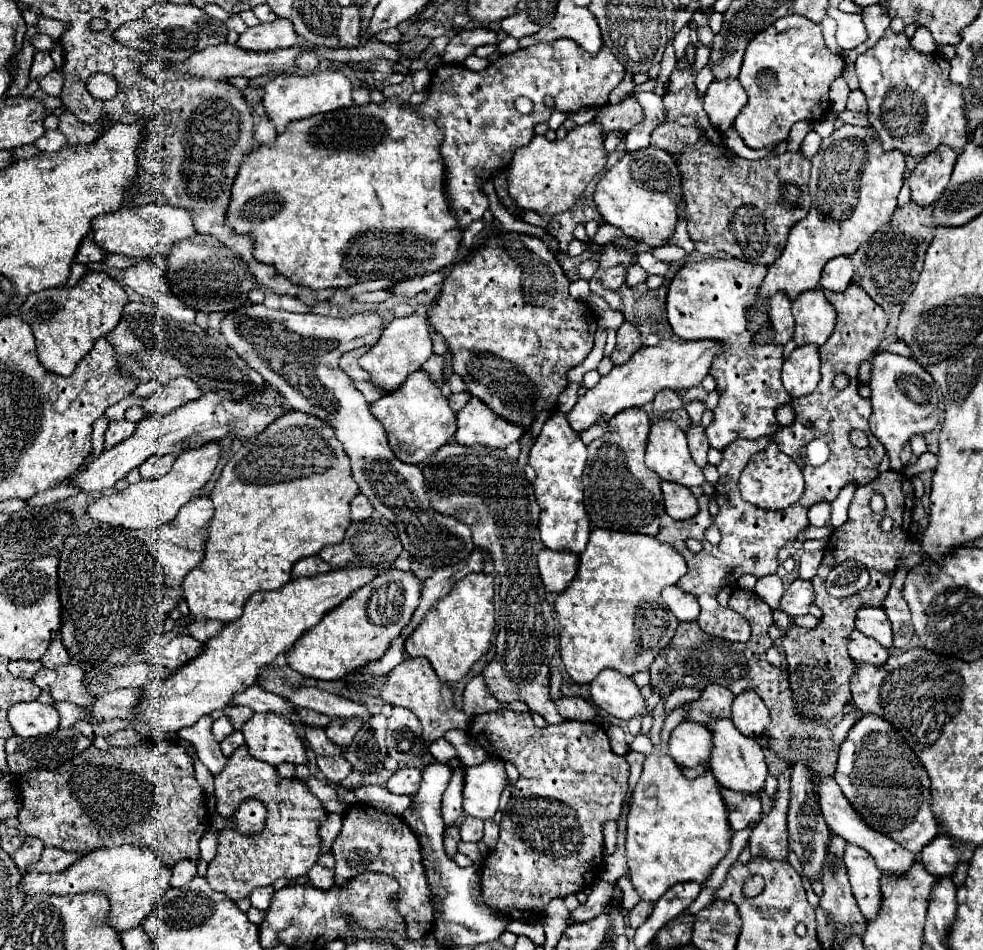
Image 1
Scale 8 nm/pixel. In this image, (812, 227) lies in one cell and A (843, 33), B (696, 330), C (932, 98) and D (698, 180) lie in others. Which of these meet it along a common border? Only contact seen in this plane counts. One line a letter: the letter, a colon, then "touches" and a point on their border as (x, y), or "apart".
A: apart
B: touches (760, 289)
C: touches (882, 145)
D: touches (798, 221)

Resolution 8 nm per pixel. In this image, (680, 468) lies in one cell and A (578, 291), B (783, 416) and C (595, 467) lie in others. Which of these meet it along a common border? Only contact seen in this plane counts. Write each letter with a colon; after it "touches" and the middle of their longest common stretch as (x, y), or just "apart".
A: apart
B: apart
C: touches (644, 454)

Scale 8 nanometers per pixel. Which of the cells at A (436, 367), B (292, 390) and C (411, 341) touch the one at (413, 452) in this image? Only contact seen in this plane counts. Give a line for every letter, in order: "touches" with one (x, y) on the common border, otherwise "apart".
A: touches (429, 377)
B: touches (388, 441)
C: touches (402, 381)

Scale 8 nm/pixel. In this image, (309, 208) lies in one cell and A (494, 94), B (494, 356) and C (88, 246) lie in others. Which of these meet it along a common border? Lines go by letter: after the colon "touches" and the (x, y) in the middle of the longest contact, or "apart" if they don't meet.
A: touches (443, 165)
B: touches (454, 263)
C: apart

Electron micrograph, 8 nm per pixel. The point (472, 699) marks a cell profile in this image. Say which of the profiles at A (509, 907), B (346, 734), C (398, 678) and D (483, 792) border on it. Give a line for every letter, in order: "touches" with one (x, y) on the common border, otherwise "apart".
A: touches (513, 711)
B: apart
C: touches (466, 715)
D: apart

